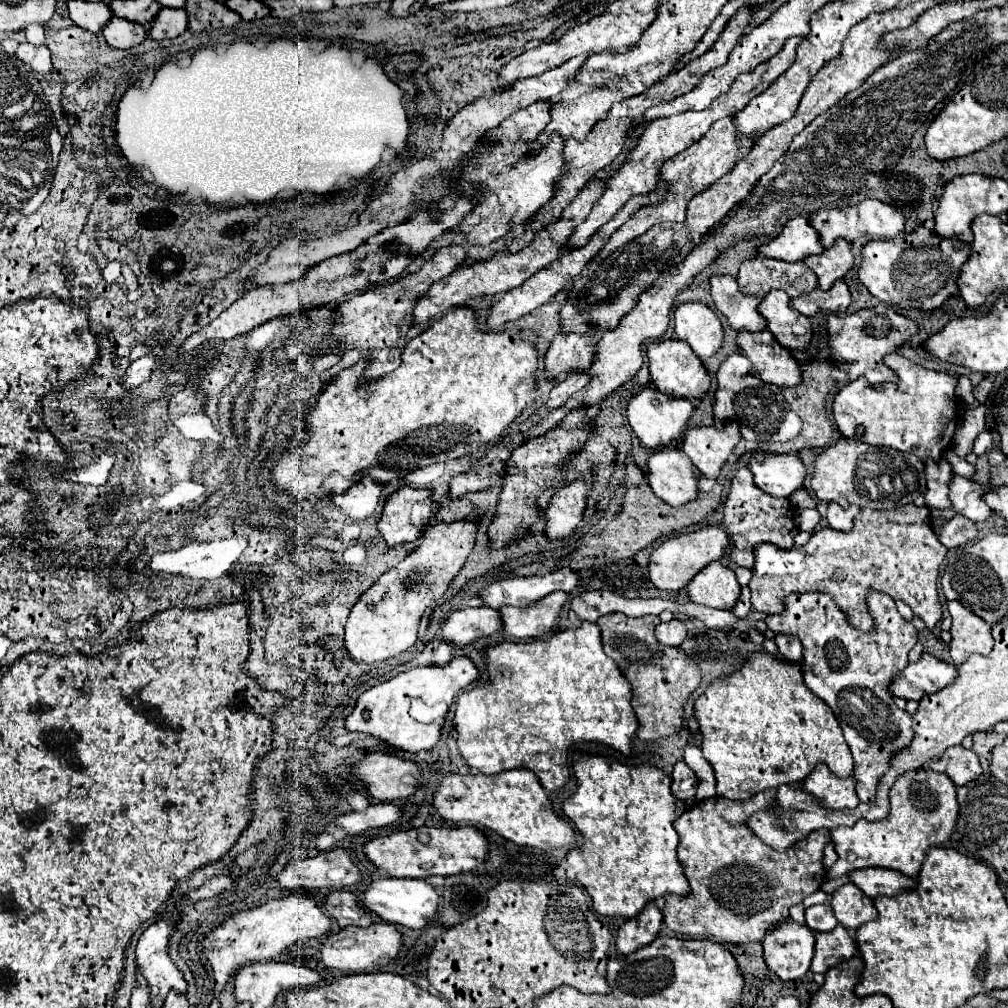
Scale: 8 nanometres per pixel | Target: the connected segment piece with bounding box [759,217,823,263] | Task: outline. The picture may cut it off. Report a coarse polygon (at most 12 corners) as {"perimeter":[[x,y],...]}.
{"perimeter":[[795,217],[759,253],[789,263],[821,251],[809,219]]}

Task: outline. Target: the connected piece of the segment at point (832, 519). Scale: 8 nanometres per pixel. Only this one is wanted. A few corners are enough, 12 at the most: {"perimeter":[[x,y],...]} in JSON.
{"perimeter":[[829,503],[827,523],[831,529],[849,531],[857,505],[847,509]]}

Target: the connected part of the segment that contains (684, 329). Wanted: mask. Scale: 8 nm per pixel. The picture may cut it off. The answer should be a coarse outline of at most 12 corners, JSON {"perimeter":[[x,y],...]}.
{"perimeter":[[707,305],[675,309],[675,337],[699,359],[723,345],[723,327]]}

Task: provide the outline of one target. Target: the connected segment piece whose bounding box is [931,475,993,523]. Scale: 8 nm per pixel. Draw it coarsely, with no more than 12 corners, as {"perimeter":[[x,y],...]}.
{"perimeter":[[955,475],[949,485],[953,507],[931,511],[951,519],[961,513],[973,523],[993,513],[981,495],[987,489]]}

